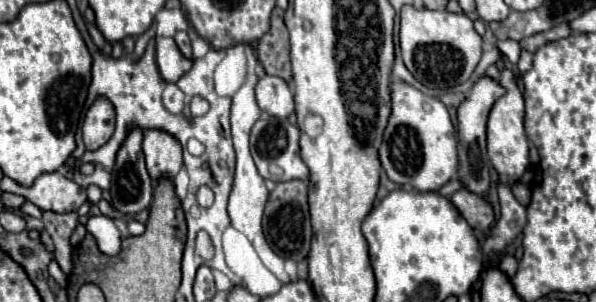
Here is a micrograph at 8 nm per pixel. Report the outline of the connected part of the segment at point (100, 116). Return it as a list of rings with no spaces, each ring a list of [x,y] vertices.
[[[100,98],[92,104],[84,120],[84,144],[86,150],[98,150],[114,132],[114,108],[108,100]]]

